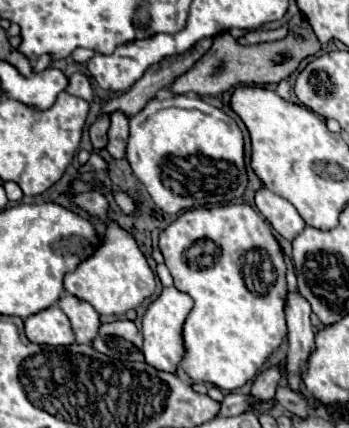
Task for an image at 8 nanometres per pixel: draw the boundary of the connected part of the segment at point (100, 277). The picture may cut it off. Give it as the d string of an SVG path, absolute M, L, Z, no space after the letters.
M116 223L106 227L104 243L96 249L96 255L80 263L74 273L64 277L64 291L82 301L88 301L100 315L124 315L148 299L154 289L156 281L152 269L146 263L146 257L140 253L134 237Z

